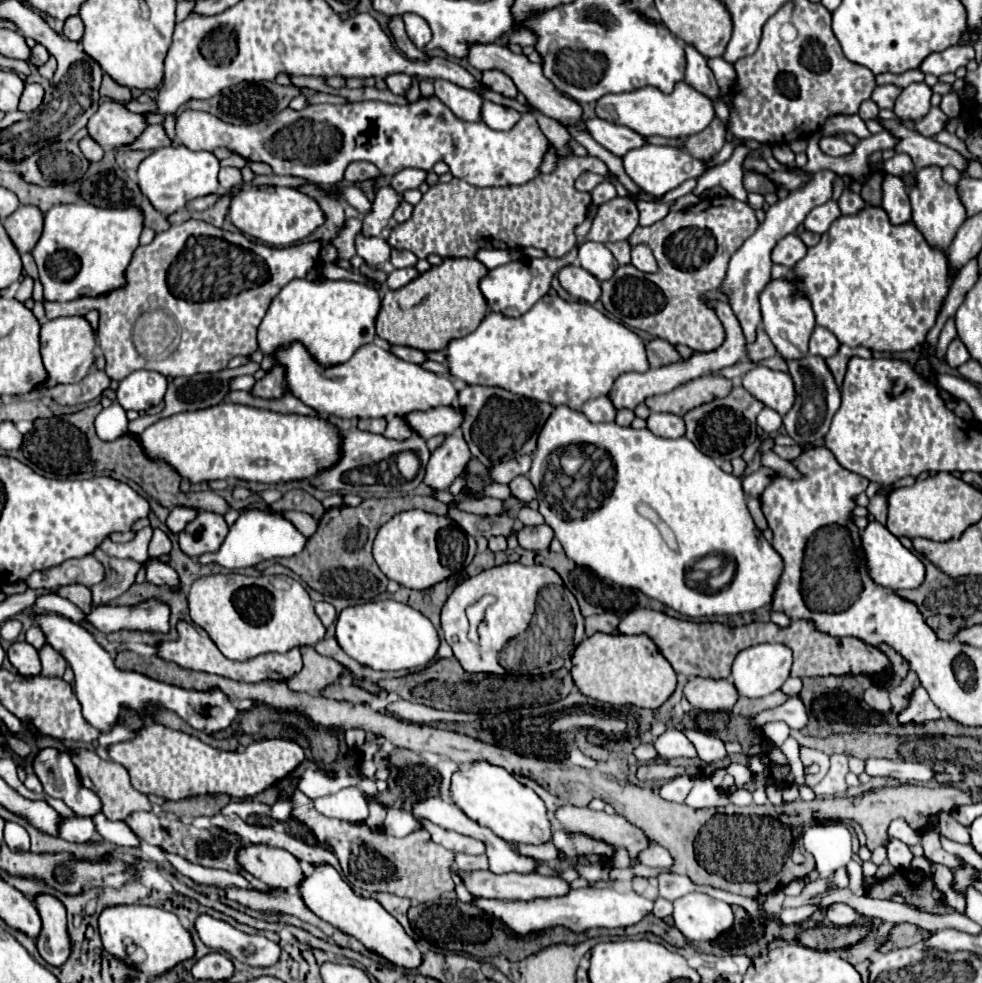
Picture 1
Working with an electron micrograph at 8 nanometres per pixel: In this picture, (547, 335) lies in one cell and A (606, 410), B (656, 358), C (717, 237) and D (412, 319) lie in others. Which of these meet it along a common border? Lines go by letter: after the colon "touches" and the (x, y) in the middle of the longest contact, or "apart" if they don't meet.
A: touches (591, 398)
B: touches (645, 354)
C: touches (622, 324)
D: touches (468, 333)

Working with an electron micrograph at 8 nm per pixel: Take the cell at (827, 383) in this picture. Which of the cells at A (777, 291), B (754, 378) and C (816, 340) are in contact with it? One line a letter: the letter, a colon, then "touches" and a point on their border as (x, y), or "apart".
A: touches (797, 359)
B: touches (794, 393)
C: touches (817, 355)

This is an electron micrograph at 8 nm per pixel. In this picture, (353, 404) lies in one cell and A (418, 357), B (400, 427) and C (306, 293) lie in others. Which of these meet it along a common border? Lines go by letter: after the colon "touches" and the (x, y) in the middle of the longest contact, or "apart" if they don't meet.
A: touches (401, 358)
B: touches (397, 415)
C: touches (313, 355)

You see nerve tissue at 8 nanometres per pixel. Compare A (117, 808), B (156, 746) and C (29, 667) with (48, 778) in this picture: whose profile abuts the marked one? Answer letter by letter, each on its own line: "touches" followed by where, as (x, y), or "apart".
A: touches (95, 794)
B: apart
C: apart

